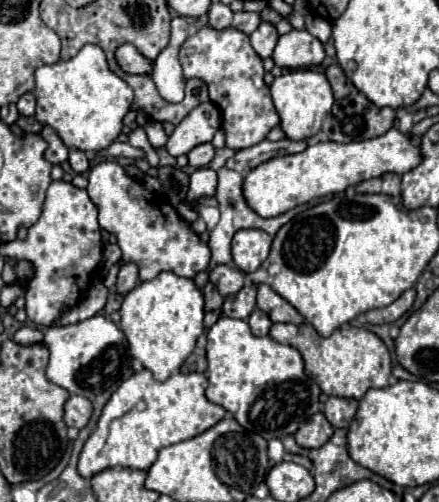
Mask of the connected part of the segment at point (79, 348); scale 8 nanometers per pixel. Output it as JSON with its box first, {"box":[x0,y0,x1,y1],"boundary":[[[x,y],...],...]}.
{"box":[44,314,132,400],"boundary":[[[102,314],[72,326],[50,326],[46,330],[44,344],[50,350],[50,362],[46,368],[48,380],[88,400],[94,400],[122,378],[132,376],[126,336],[110,318]]]}

